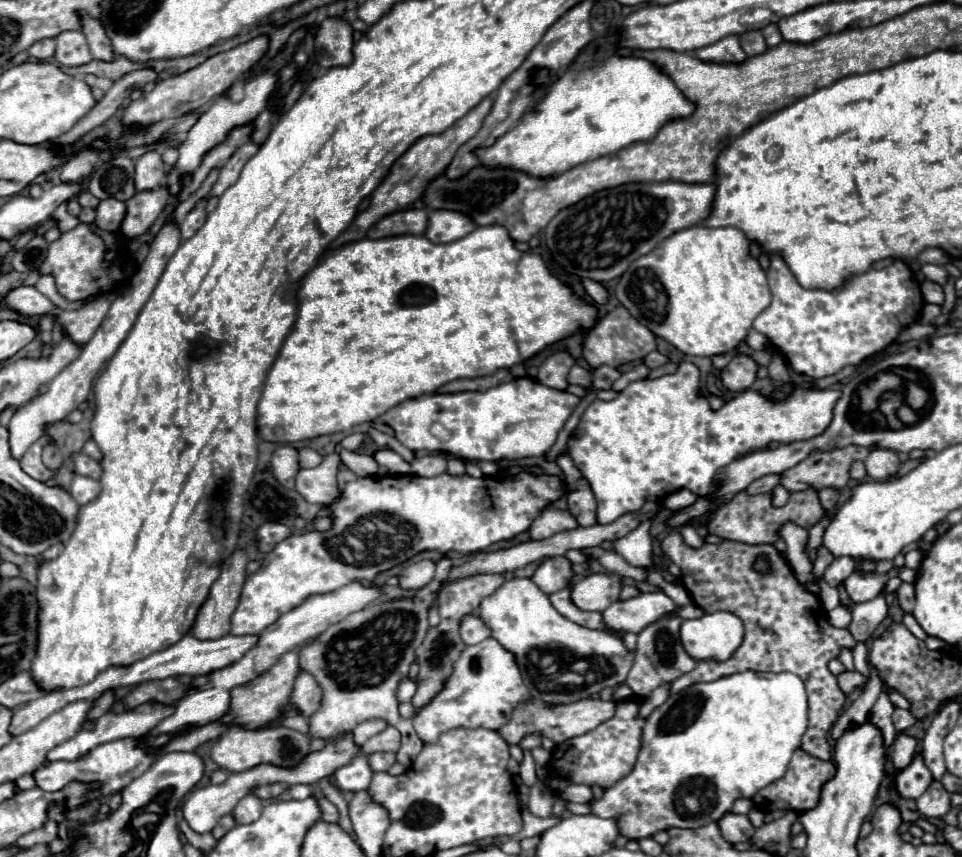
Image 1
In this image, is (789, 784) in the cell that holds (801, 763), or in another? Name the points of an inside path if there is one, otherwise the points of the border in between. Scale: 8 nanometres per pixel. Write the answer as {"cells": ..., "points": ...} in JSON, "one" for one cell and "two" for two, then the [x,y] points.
{"cells":"one","points":[[799,787]]}

